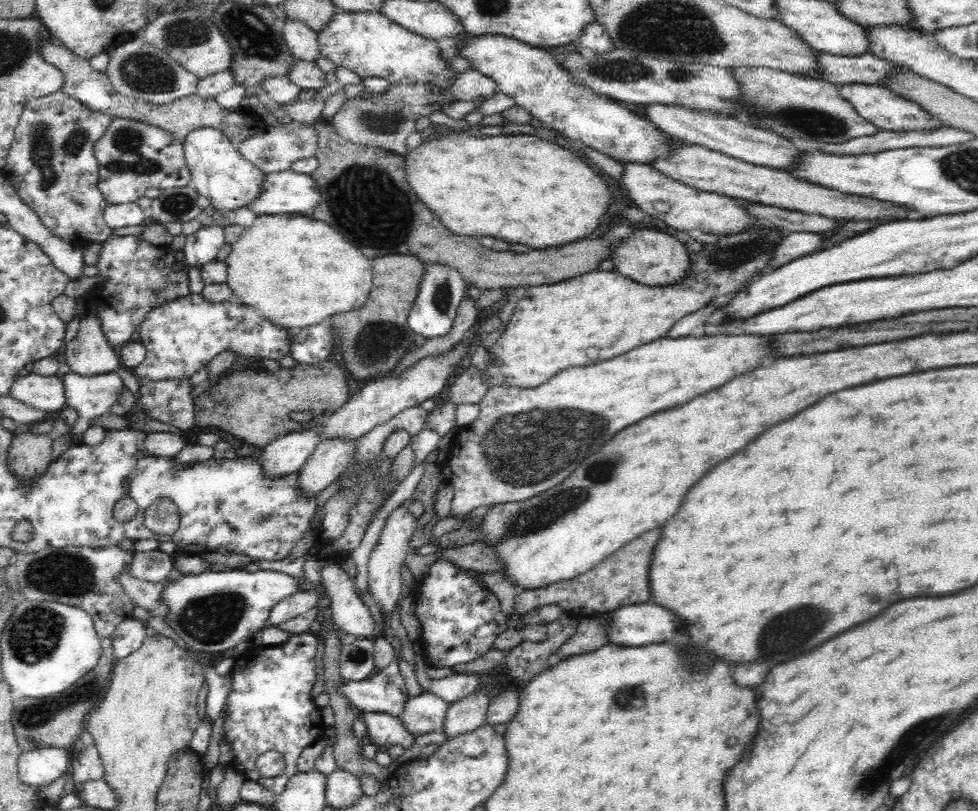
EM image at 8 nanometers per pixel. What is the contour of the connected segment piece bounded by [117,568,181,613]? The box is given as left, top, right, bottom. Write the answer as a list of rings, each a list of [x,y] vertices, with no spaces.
[[[172,568],[170,574],[168,574],[164,580],[156,583],[138,580],[134,578],[131,573],[123,571],[117,576],[117,580],[119,580],[119,583],[132,599],[134,606],[140,606],[150,613],[161,601],[161,596],[167,584],[172,581],[177,581],[180,577],[179,571]]]

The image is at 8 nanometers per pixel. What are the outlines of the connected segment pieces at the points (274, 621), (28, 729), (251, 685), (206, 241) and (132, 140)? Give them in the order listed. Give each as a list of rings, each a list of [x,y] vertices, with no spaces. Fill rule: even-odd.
[[[315,587],[304,590],[277,602],[272,608],[269,616],[269,625],[280,626],[288,620],[294,620],[296,616],[308,613],[316,606],[320,597]]]
[[[112,637],[101,639],[101,649],[102,654],[99,656],[96,666],[86,672],[76,684],[66,688],[66,692],[60,692],[58,696],[50,696],[44,702],[44,710],[42,710],[42,700],[36,700],[38,704],[34,704],[34,706],[30,706],[30,698],[26,697],[12,702],[11,721],[17,743],[23,751],[50,747],[69,750],[72,747],[73,742],[84,728],[88,714],[103,701],[106,688],[111,683],[111,672],[118,661],[113,655]]]
[[[308,632],[290,635],[290,638],[282,644],[261,645],[260,647],[250,644],[248,650],[244,654],[238,655],[233,664],[232,688],[223,708],[227,714],[223,724],[223,732],[235,754],[235,759],[231,764],[246,781],[259,782],[275,794],[281,793],[286,788],[289,778],[299,773],[297,760],[302,750],[308,747],[317,747],[322,734],[328,727],[322,720],[321,709],[316,705],[312,692],[314,682],[316,682],[314,655],[316,654],[317,642],[315,634]],[[268,750],[280,752],[286,761],[282,773],[270,779],[262,777],[256,766],[257,758]]]
[[[213,223],[210,226],[200,227],[194,234],[188,235],[182,251],[186,262],[191,267],[196,267],[197,264],[205,265],[214,261],[225,243],[223,228]]]
[[[113,118],[93,151],[98,161],[98,189],[108,205],[136,203],[148,188],[164,190],[191,183],[182,143],[166,130],[139,120]]]

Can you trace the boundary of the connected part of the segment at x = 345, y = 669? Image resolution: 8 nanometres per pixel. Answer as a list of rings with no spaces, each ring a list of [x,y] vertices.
[[[357,639],[351,644],[344,644],[339,651],[339,671],[345,680],[348,681],[361,681],[368,679],[372,674],[374,668],[374,652],[375,641],[374,639]]]

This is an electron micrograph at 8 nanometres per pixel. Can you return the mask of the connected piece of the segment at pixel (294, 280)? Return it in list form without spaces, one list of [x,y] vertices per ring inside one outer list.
[[[282,214],[282,215],[262,215],[256,217],[249,227],[244,229],[244,232],[239,236],[239,239],[232,244],[231,253],[226,258],[227,264],[227,283],[230,288],[240,296],[244,304],[256,308],[258,314],[262,314],[264,318],[275,324],[278,327],[288,328],[306,328],[313,324],[322,322],[326,316],[338,314],[338,312],[346,312],[346,310],[354,310],[360,308],[362,304],[366,304],[372,288],[372,270],[370,270],[370,260],[364,258],[360,254],[358,248],[354,248],[350,242],[346,242],[338,232],[334,232],[328,224],[320,222],[320,220],[310,220],[306,216],[298,216],[298,214]]]

